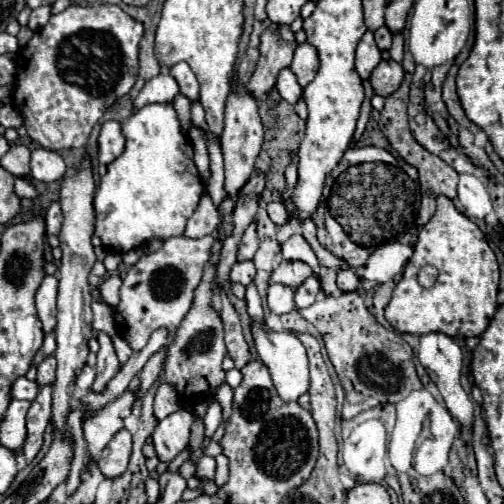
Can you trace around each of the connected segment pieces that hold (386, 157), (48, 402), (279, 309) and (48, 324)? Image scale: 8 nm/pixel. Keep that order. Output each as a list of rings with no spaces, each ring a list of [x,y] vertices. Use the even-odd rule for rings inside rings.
[[[353,147],[345,152],[340,164],[332,170],[330,174],[332,177],[329,175],[326,178],[326,186],[332,187],[332,194],[328,200],[330,212],[327,210],[324,217],[328,234],[326,248],[352,268],[366,264],[366,260],[372,252],[368,248],[376,248],[386,242],[394,242],[414,226],[414,212],[418,211],[421,204],[421,194],[416,188],[418,172],[407,163],[403,163],[403,170],[390,166],[390,164],[396,164],[396,158],[390,152],[386,152],[384,148]]]
[[[42,386],[36,400],[32,402],[32,408],[28,412],[28,438],[24,444],[24,454],[28,462],[34,460],[42,446],[42,434],[52,418],[52,386]]]
[[[270,284],[268,288],[268,308],[272,314],[288,314],[296,310],[294,306],[294,290],[284,284]]]
[[[46,276],[42,286],[36,292],[38,318],[44,324],[44,332],[50,334],[56,328],[56,296],[58,296],[58,278]]]

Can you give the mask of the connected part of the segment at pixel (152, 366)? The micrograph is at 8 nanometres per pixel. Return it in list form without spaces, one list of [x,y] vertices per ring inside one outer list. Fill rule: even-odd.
[[[162,348],[158,354],[154,354],[148,364],[144,366],[142,370],[142,384],[140,384],[140,392],[138,396],[144,396],[148,392],[148,388],[154,384],[156,378],[160,378],[162,374],[162,364],[164,364],[164,354],[166,354],[166,348]]]

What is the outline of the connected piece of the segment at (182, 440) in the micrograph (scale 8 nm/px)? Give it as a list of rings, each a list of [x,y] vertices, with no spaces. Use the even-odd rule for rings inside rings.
[[[186,408],[158,422],[152,438],[154,438],[156,456],[160,458],[160,462],[166,462],[166,464],[172,462],[188,446],[192,422],[194,422],[194,416]]]

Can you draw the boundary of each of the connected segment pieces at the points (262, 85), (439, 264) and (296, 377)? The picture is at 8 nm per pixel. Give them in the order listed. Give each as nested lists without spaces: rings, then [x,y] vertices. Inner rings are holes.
[[[270,24],[268,30],[260,36],[260,58],[246,86],[246,90],[256,100],[264,100],[266,94],[274,88],[278,72],[290,66],[294,48],[294,34],[288,26]]]
[[[438,196],[438,210],[418,234],[414,256],[408,260],[404,276],[396,284],[392,302],[386,308],[386,320],[394,330],[418,336],[430,332],[444,332],[452,338],[480,336],[498,308],[496,294],[498,262],[486,236],[454,208],[450,198]],[[424,264],[434,264],[440,270],[434,288],[422,288],[416,280],[416,274]]]
[[[252,324],[252,334],[254,334],[258,358],[268,366],[272,374],[272,382],[278,390],[278,396],[282,398],[282,402],[296,402],[310,388],[308,358],[302,342],[290,332],[270,332],[268,328],[260,328],[256,324]]]

